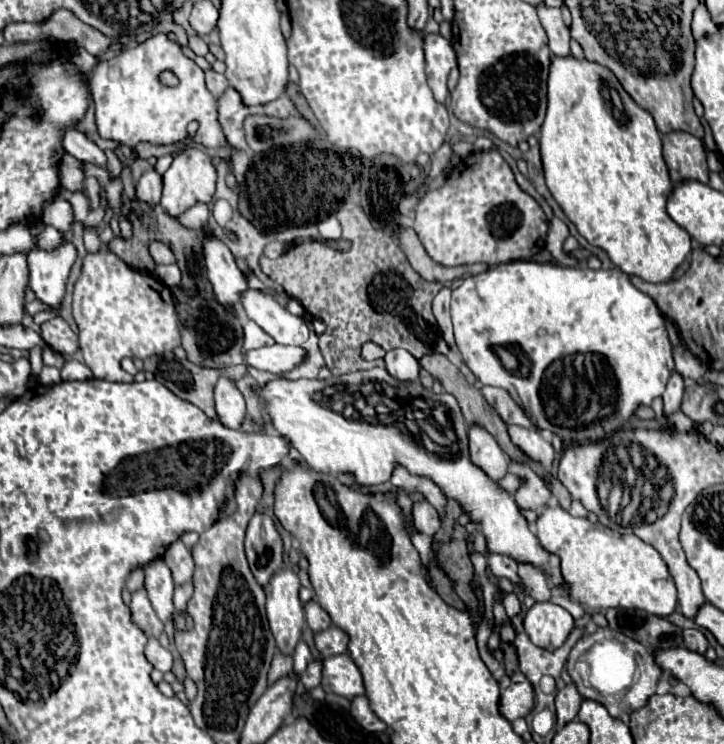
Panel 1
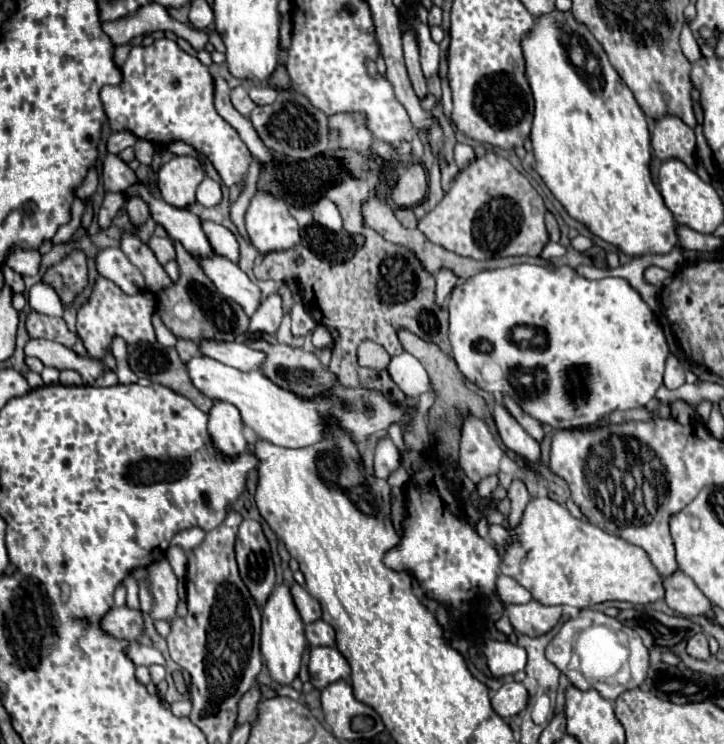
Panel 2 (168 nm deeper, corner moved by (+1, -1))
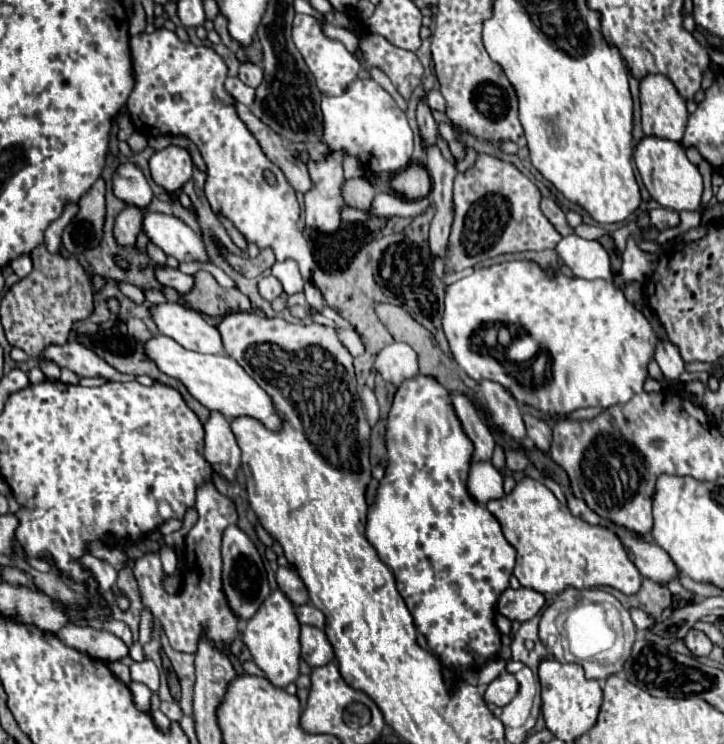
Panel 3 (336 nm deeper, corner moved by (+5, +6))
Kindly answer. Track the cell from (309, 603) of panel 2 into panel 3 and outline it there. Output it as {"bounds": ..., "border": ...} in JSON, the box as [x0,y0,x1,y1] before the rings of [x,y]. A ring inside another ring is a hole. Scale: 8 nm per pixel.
{"bounds":[277,567,309,605],"border":[[[279,567],[277,569],[277,585],[291,599],[293,605],[307,605],[309,603],[307,587],[303,585],[301,577],[293,569]]]}

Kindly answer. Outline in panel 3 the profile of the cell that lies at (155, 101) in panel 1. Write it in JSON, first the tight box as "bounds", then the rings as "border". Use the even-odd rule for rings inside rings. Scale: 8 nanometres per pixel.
{"bounds":[127,29,355,331],"border":[[[157,29],[151,35],[141,33],[137,37],[131,37],[129,49],[135,87],[127,99],[127,115],[131,117],[135,129],[145,137],[189,137],[199,147],[199,153],[207,165],[205,195],[213,211],[223,213],[227,219],[231,219],[249,243],[255,243],[261,249],[271,247],[277,261],[297,261],[301,267],[301,275],[307,281],[307,303],[337,326],[355,331],[349,321],[333,313],[325,305],[321,293],[309,281],[315,259],[304,231],[297,231],[301,206],[283,171],[265,157],[255,137],[237,117],[233,109],[235,101],[223,87],[227,77],[225,61],[213,49],[183,43],[173,31],[167,29]],[[265,173],[273,173],[275,181],[267,181]]]}

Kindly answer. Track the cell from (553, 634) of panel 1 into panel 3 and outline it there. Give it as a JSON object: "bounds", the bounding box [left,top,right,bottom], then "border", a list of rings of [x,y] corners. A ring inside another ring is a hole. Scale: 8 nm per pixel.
{"bounds":[499,589,545,621],"border":[[[505,589],[501,593],[501,599],[499,599],[499,609],[501,609],[501,615],[505,615],[507,619],[511,621],[529,621],[533,619],[541,607],[545,605],[545,597],[533,589]]]}

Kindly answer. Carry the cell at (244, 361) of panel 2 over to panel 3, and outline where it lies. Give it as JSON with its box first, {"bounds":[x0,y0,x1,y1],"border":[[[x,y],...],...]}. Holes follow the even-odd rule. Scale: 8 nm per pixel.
{"bounds":[151,303,227,355],"border":[[[163,303],[151,309],[159,331],[175,339],[185,349],[209,355],[227,355],[221,333],[199,313],[181,307],[179,303]]]}

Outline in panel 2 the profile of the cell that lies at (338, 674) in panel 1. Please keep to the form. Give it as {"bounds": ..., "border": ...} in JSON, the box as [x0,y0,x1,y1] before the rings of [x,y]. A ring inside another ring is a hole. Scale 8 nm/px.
{"bounds":[309,646,351,690],"border":[[[309,646],[309,674],[311,674],[311,684],[321,690],[331,682],[349,680],[351,668],[337,648]]]}

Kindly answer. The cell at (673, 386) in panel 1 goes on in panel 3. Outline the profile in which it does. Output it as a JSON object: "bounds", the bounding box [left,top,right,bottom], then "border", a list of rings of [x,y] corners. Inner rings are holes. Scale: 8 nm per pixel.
{"bounds":[655,341,683,381],"border":[[[659,341],[655,349],[655,361],[659,363],[663,375],[667,381],[677,381],[683,373],[683,359],[679,355],[679,349],[671,341]]]}

